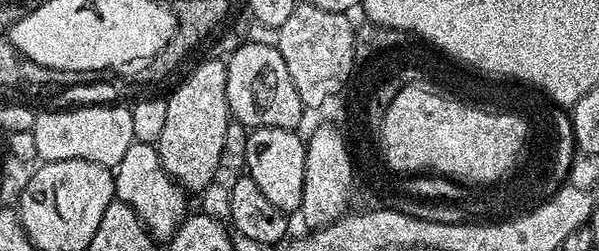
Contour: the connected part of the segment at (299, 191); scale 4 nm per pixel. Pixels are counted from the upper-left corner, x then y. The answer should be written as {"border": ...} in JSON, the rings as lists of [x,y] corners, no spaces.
{"border":[[[258,127],[249,130],[246,141],[246,173],[262,189],[262,193],[278,209],[296,213],[303,205],[303,186],[306,185],[306,153],[308,148],[296,131],[277,127]]]}

